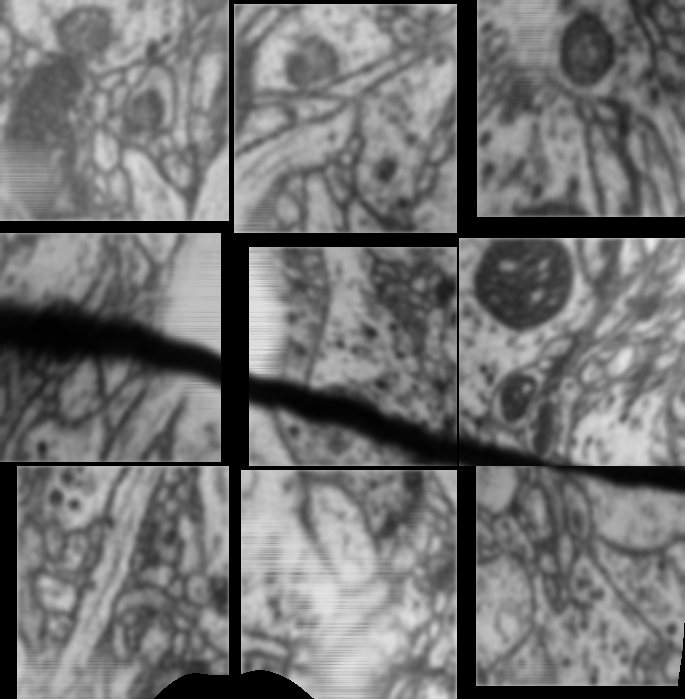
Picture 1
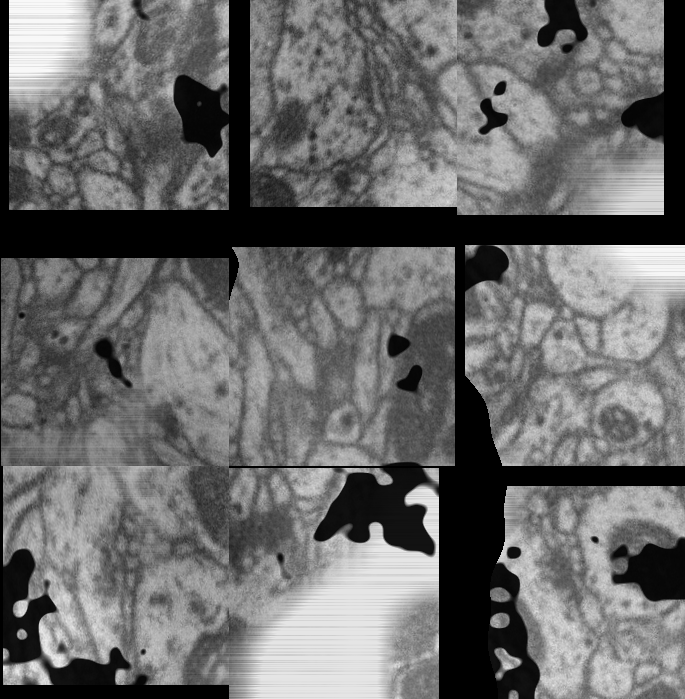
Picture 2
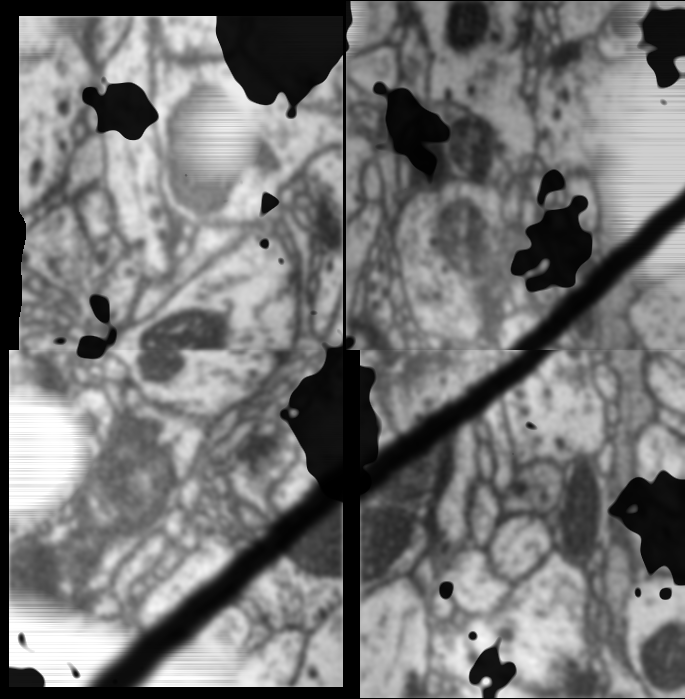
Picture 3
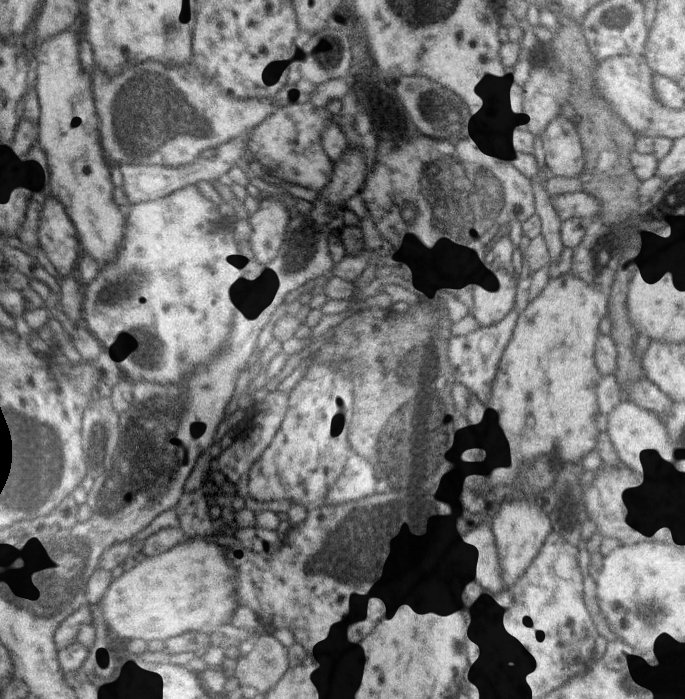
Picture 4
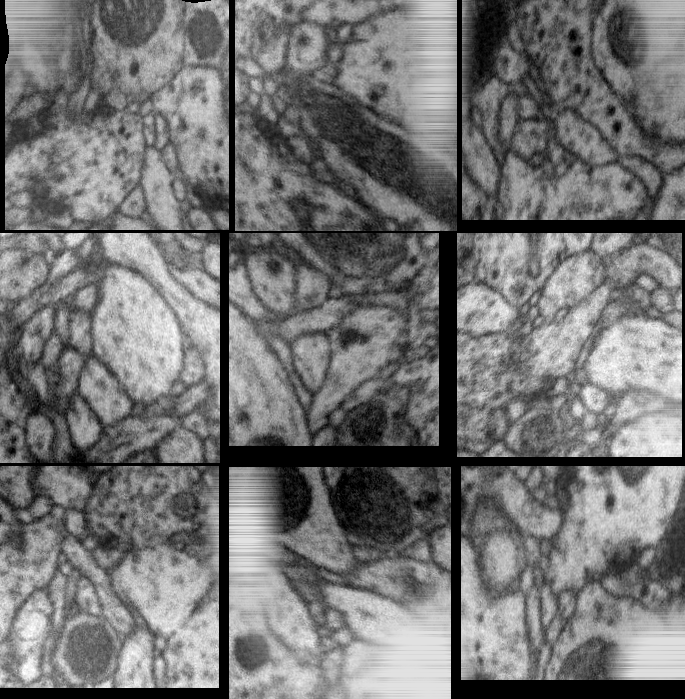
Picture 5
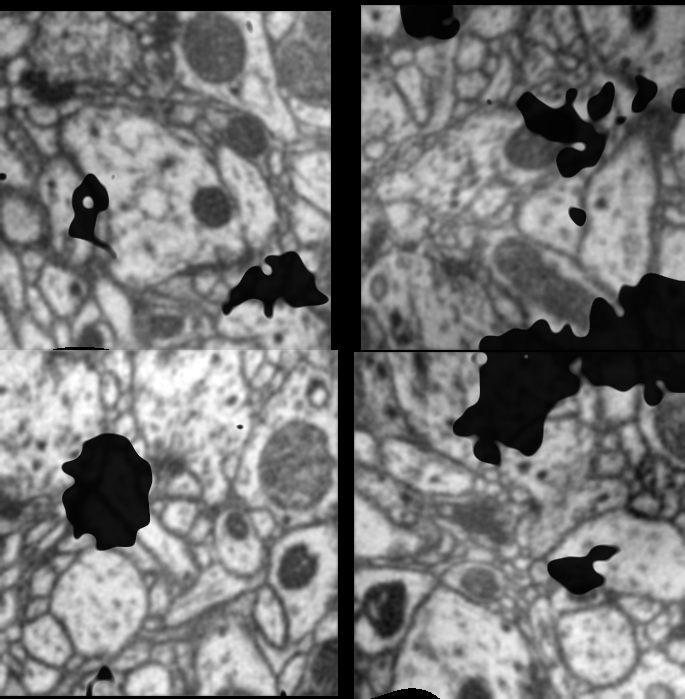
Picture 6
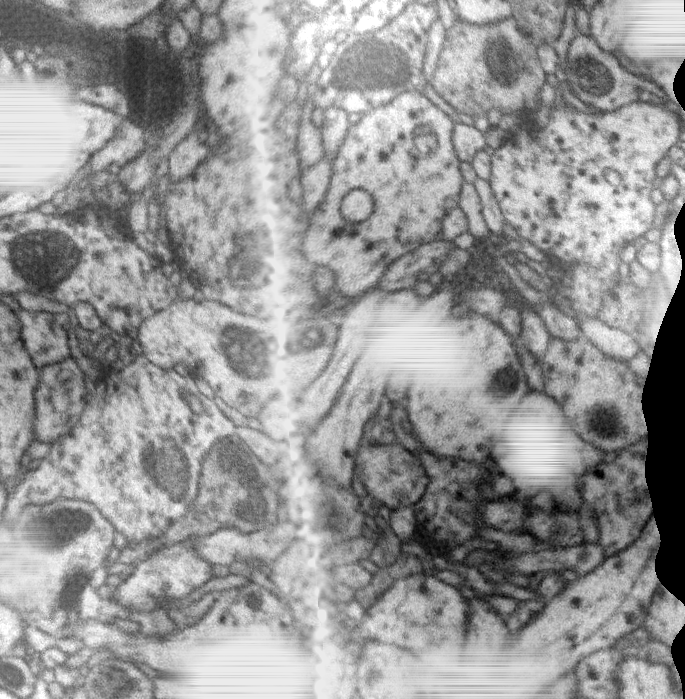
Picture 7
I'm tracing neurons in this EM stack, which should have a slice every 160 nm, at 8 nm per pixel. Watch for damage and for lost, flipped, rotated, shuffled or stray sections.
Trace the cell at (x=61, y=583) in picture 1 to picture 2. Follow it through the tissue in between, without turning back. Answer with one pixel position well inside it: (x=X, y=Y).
(x=17, y=409)

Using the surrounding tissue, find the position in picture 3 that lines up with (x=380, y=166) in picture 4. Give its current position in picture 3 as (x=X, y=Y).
(x=398, y=196)

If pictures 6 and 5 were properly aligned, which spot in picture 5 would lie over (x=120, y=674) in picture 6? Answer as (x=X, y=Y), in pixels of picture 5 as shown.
(x=175, y=439)

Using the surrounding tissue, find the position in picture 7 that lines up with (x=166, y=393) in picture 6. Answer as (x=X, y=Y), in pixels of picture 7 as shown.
(x=432, y=176)

